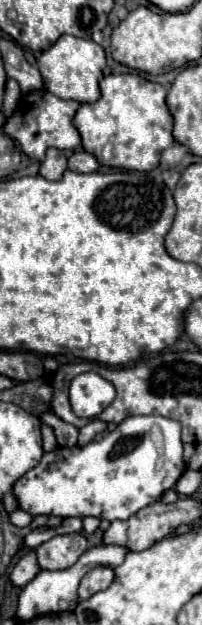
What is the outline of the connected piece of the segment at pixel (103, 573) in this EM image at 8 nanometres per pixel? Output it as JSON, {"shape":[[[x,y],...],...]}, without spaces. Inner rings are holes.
{"shape":[[[96,567],[92,571],[88,571],[78,587],[78,595],[80,599],[88,599],[98,591],[104,591],[110,587],[110,583],[114,581],[114,569],[110,567]]]}

